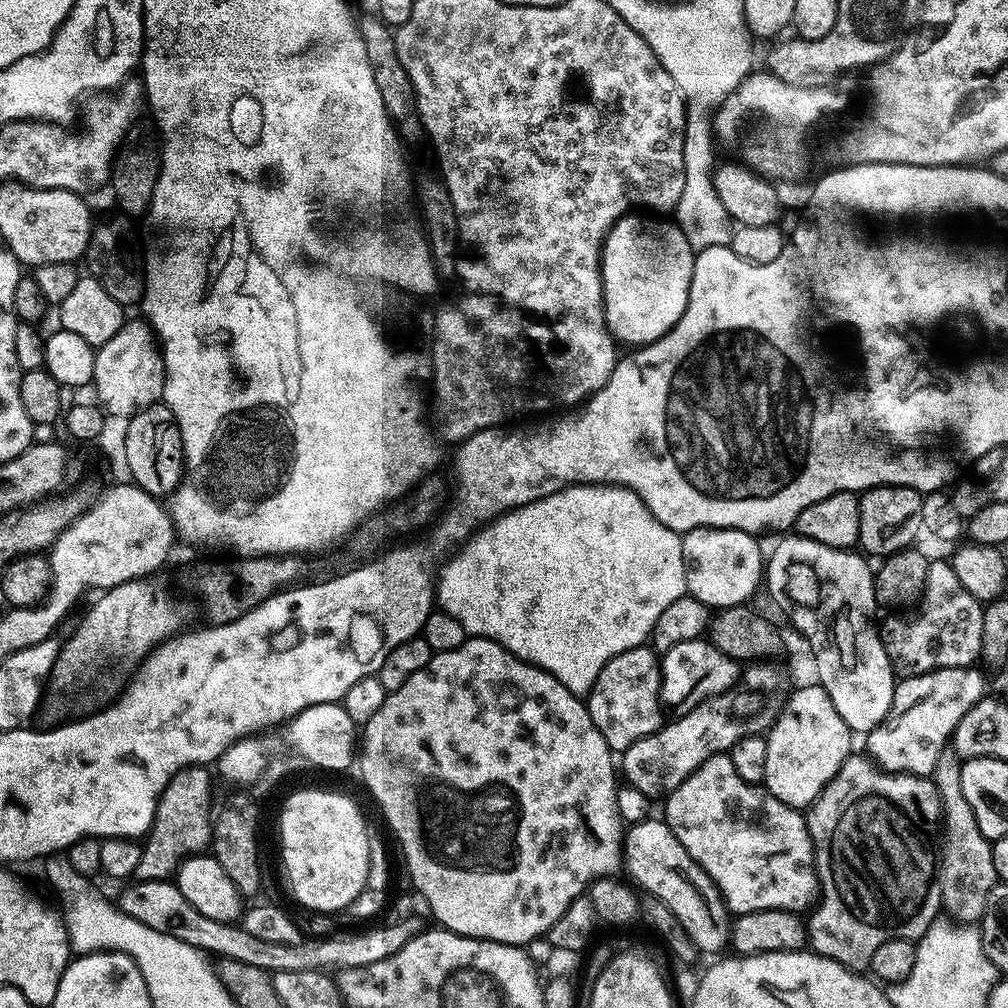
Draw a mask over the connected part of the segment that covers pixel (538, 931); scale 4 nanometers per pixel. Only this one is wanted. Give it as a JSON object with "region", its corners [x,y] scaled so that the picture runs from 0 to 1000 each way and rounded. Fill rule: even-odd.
{"region":[[[470,631],[460,635],[454,645],[432,648],[427,657],[419,661],[419,665],[407,669],[395,685],[384,688],[379,700],[371,704],[371,712],[359,720],[359,729],[355,734],[355,762],[356,758],[357,770],[366,788],[373,793],[382,815],[397,832],[401,857],[409,872],[408,880],[427,895],[428,912],[445,925],[475,933],[524,938],[527,933],[535,929],[537,932],[543,927],[546,919],[562,907],[562,899],[580,888],[590,873],[596,873],[598,869],[611,869],[616,864],[621,818],[613,808],[613,758],[607,742],[601,732],[597,732],[593,720],[589,720],[589,712],[585,712],[583,699],[576,691],[562,685],[550,669],[514,654],[494,637]]]}

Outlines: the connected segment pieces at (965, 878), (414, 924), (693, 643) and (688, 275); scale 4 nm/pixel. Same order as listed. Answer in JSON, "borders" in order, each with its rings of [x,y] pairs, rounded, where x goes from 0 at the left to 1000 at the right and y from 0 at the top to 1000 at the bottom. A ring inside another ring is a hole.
{"borders":[[[[938,744],[931,752],[924,773],[929,776],[929,783],[937,801],[935,814],[935,901],[943,912],[961,919],[975,913],[980,901],[980,890],[984,882],[989,880],[986,863],[986,847],[984,834],[979,833],[970,823],[970,812],[966,812],[966,804],[962,804],[962,796],[958,796],[958,788],[954,788],[954,772],[952,759],[954,755],[947,746]]],[[[138,873],[126,876],[115,891],[116,900],[131,911],[137,912],[145,919],[158,923],[176,931],[179,935],[192,938],[203,946],[236,954],[245,954],[248,958],[256,958],[256,962],[279,964],[280,962],[340,962],[342,960],[358,960],[367,958],[367,954],[379,954],[379,950],[387,950],[403,938],[414,927],[422,924],[423,913],[420,909],[403,908],[402,913],[393,913],[390,917],[377,917],[374,921],[365,921],[362,925],[349,925],[346,929],[329,929],[326,933],[299,932],[296,937],[280,935],[263,935],[248,927],[235,916],[220,916],[205,911],[192,902],[182,890],[172,874]]],[[[695,633],[673,637],[673,641],[665,641],[665,645],[655,651],[655,697],[660,703],[668,702],[671,708],[684,706],[705,690],[730,682],[735,670],[735,660],[716,649],[705,635]]],[[[624,212],[609,220],[595,248],[595,275],[603,327],[616,342],[647,341],[671,322],[681,308],[689,259],[690,250],[666,217]]]]}

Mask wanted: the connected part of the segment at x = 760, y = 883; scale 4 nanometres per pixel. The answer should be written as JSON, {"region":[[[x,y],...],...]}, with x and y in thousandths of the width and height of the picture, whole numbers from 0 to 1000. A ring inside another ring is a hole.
{"region":[[[725,749],[705,750],[696,756],[696,760],[692,760],[677,780],[667,785],[658,798],[659,816],[669,831],[681,839],[681,847],[685,847],[685,851],[704,867],[723,906],[739,909],[752,903],[780,903],[794,907],[797,901],[802,903],[809,898],[813,872],[810,870],[810,848],[799,807],[793,802],[780,800],[780,796],[772,796],[772,792],[754,778],[736,773],[732,764],[728,764]]]}

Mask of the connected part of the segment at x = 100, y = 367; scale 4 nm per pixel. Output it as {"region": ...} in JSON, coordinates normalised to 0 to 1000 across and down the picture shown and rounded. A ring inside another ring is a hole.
{"region":[[[128,316],[109,339],[95,346],[90,384],[95,385],[94,396],[108,414],[126,415],[162,394],[163,351],[146,317]]]}

